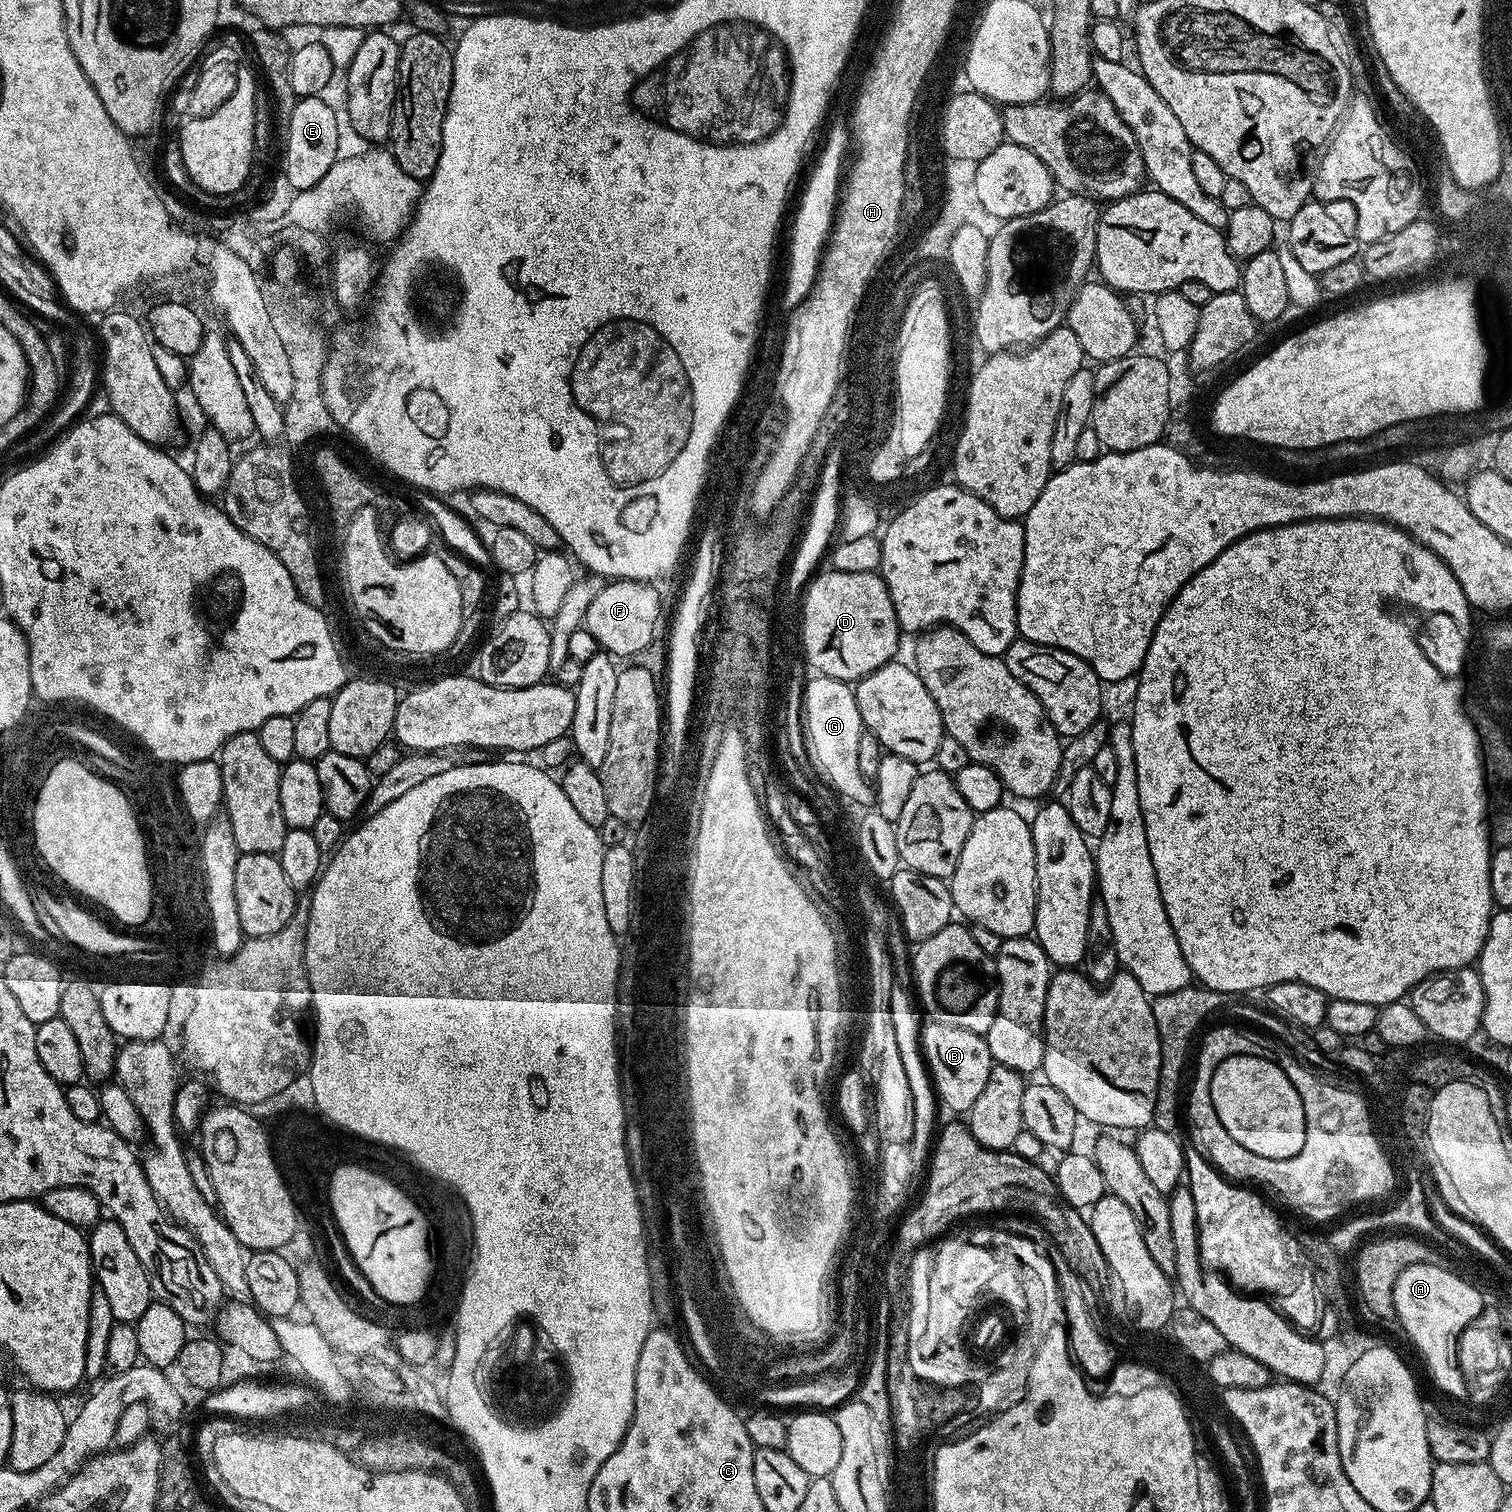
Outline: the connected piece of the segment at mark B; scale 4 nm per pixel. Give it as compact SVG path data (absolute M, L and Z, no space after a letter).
M935 1022L925 1023L922 1028L922 1055L934 1085L939 1103L952 1112L967 1114L978 1102L978 1094L986 1087L986 1078L994 1063L987 1039L970 1030L958 1030L958 1026L946 1026Z

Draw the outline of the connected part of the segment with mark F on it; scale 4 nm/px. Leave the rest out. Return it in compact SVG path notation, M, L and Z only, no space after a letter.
M612 580L605 586L586 610L583 627L594 634L597 645L613 657L634 658L640 650L658 636L655 623L660 612L659 596L651 583L643 580Z

